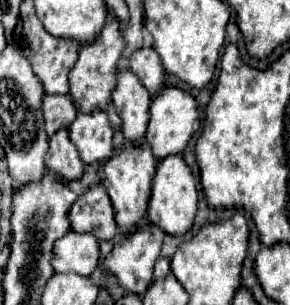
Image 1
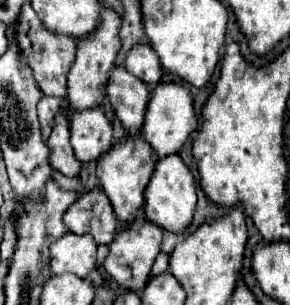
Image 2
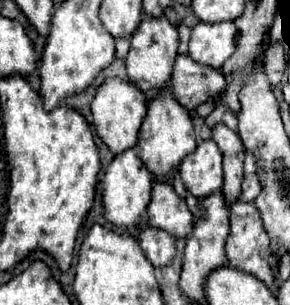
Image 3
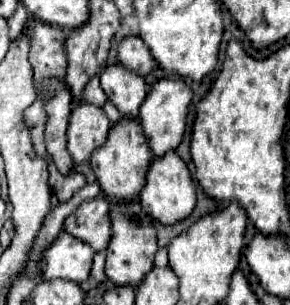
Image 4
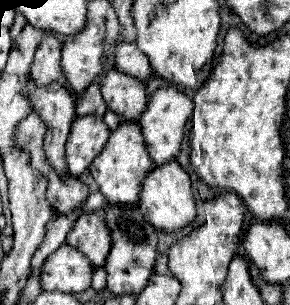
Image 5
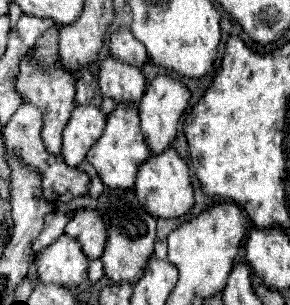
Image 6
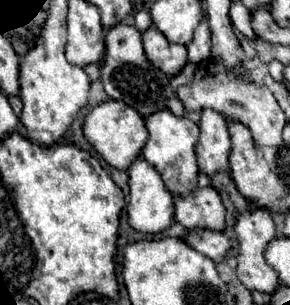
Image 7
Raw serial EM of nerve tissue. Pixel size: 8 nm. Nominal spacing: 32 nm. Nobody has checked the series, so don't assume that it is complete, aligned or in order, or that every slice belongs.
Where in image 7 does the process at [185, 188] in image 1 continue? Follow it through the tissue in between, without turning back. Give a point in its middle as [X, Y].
[117, 133]

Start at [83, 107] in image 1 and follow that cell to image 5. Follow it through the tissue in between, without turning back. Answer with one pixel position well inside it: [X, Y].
[83, 56]

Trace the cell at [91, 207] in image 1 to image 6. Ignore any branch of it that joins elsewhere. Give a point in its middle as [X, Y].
[86, 227]

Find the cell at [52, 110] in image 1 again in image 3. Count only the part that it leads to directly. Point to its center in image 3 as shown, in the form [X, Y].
[250, 186]

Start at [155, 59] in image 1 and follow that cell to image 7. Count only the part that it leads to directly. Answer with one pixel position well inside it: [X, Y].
[213, 244]

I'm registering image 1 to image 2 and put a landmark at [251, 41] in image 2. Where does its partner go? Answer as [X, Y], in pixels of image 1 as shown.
[251, 41]

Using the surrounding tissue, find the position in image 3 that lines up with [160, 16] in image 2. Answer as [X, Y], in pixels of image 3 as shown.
[139, 290]

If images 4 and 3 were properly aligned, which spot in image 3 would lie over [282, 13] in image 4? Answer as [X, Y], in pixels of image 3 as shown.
[17, 301]

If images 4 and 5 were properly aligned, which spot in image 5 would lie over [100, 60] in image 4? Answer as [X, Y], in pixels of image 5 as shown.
[101, 70]

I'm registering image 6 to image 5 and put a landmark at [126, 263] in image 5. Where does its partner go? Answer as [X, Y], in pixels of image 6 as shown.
[125, 253]

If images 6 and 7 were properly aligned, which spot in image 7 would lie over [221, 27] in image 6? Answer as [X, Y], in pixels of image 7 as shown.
[128, 298]

